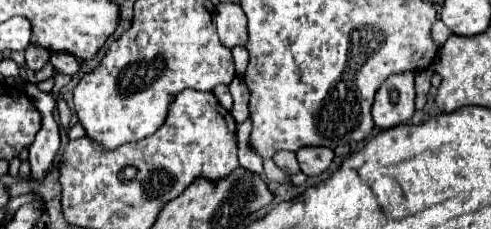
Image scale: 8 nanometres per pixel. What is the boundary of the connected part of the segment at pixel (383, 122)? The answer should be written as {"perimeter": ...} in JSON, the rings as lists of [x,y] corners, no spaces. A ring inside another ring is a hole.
{"perimeter":[[[413,72],[389,76],[379,88],[373,104],[373,122],[379,130],[387,130],[409,122],[415,112]]]}

